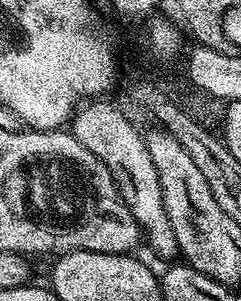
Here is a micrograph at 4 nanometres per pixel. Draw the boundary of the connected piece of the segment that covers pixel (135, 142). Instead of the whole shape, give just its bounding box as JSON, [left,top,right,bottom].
[70,97,180,259]

